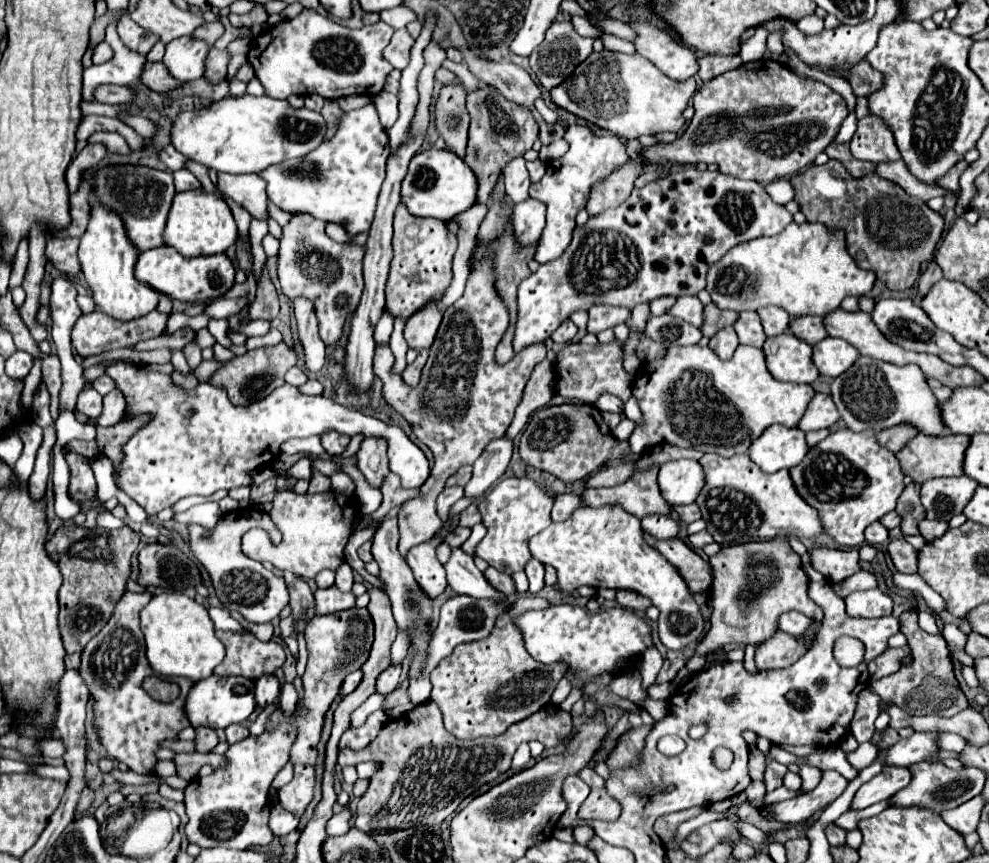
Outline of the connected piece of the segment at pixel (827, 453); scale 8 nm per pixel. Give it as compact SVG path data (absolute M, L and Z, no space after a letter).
M835 430L813 446L803 462L789 472L799 496L819 512L823 532L849 548L859 548L865 542L863 530L883 514L895 510L895 502L905 488L895 454L877 442L873 430Z

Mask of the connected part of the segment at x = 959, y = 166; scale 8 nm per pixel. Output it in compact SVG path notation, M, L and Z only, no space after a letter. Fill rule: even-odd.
M959 160L945 176L941 176L939 180L937 180L937 184L939 186L943 186L943 188L947 188L947 190L959 190L959 176L961 176L961 172L967 168L967 162L965 160Z

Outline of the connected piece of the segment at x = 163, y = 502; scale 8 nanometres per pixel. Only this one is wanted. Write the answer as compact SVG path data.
M133 362L129 364L115 364L107 370L107 374L115 380L117 388L123 392L127 400L127 414L131 418L149 414L151 420L141 426L125 444L123 444L123 458L119 464L113 464L113 478L119 490L123 490L131 500L145 508L149 516L155 516L163 508L172 507L177 500L199 494L211 496L217 490L231 490L237 486L251 486L253 478L251 472L271 464L281 454L281 444L291 438L309 438L321 436L327 430L337 430L347 436L363 432L363 436L383 436L389 442L389 468L401 478L403 488L419 488L429 476L429 460L425 454L407 438L407 434L399 426L389 426L379 418L367 416L359 410L351 410L341 406L325 396L307 396L301 394L295 386L281 386L273 390L267 398L253 402L249 406L233 406L227 398L225 388L217 388L209 382L199 384L193 390L185 390L183 386L175 384L169 374L157 370L145 370Z

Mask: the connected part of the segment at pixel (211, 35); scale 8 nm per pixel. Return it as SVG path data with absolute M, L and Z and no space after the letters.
M217 20L217 22L205 22L205 24L201 26L201 30L197 30L193 36L201 38L201 40L205 40L205 42L209 42L209 44L213 46L213 42L215 42L217 38L221 38L223 32L225 32L225 28L223 28L223 24Z

